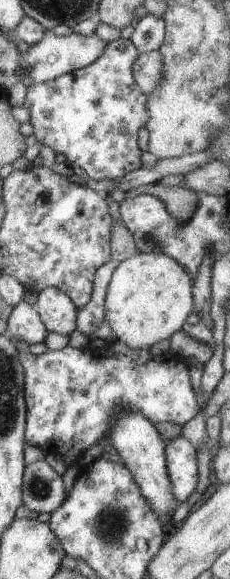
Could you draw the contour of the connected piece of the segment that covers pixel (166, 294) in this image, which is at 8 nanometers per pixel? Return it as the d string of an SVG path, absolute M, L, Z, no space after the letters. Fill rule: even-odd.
M153 252L137 253L120 261L111 274L104 295L103 321L111 329L113 339L120 341L128 349L149 349L158 341L169 339L181 329L185 317L192 309L192 279L173 258Z

